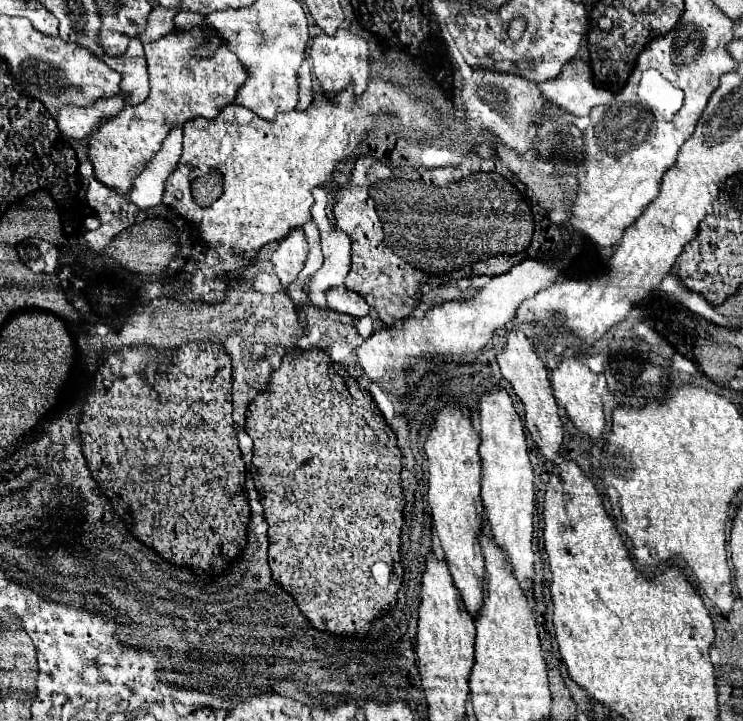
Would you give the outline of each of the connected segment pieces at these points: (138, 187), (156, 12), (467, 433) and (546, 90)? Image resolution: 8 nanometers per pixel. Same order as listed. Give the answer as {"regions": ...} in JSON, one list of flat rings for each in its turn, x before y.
{"regions":[[[181,126,173,128,171,134,163,140,161,150,155,154,145,167,141,176,135,180,131,190,131,202,141,208,149,210,157,206,163,198,163,184,167,176,177,168,181,156]],[[163,6,153,8,151,14,147,16,145,32,141,32,137,38,141,42,153,42,153,40,159,40,165,34,173,32,173,18,175,18,177,12,179,12,179,8,175,8,175,10,169,10,169,8,163,8]],[[447,406,437,418,435,426,425,442,425,454,429,458,429,504,433,516,433,528,441,540,447,568,451,572,455,588,461,592,461,600,469,616,477,618,483,606,483,580,485,580,485,556,479,546,479,536,485,524,481,504,481,458,479,458,479,434,473,430,471,418,459,408]],[[571,60,565,64,565,70,549,82,539,82,545,98,559,110,571,112,573,116,589,116,591,108,609,102,615,94,609,90,597,90,589,82,589,70,585,70,583,60]]]}

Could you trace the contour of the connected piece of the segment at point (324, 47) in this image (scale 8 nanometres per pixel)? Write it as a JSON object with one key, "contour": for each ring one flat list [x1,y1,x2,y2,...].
{"contour":[[337,30,337,34,333,34,333,36,319,34,313,38,309,54,311,54,311,62,313,62,313,74,317,76,325,98,333,100,339,92,343,92,349,86,353,86,355,96,357,94,361,96,365,92,367,82,369,82,369,48,363,38,359,38,351,32,343,32,343,30]]}

